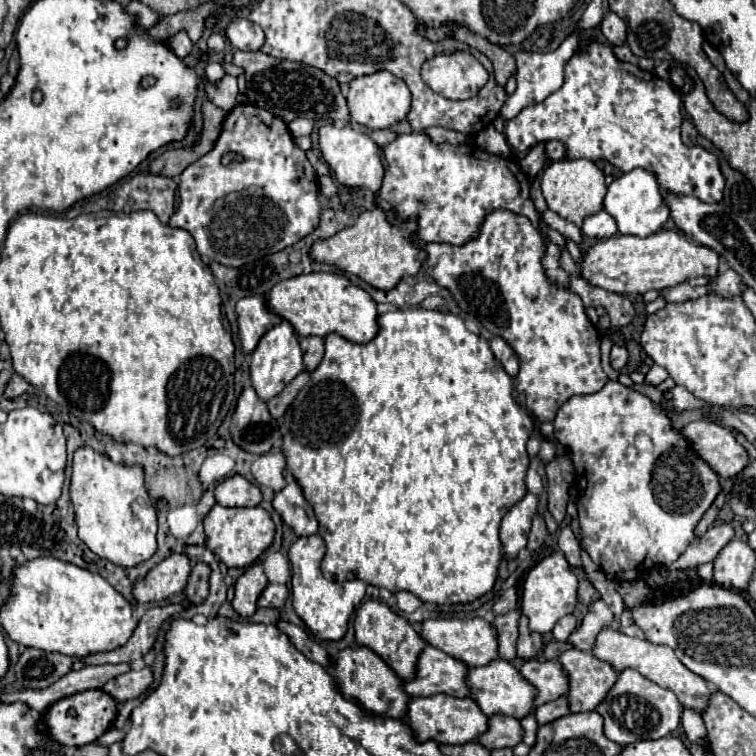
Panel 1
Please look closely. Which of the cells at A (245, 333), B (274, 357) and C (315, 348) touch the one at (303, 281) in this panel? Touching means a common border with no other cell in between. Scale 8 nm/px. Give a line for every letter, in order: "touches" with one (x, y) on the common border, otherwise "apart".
A: touches (270, 309)
B: touches (291, 326)
C: touches (312, 335)

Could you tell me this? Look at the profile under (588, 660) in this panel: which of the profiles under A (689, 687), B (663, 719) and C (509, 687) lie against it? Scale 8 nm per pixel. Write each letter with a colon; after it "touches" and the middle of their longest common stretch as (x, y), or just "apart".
A: touches (604, 661)
B: touches (607, 692)
C: apart

